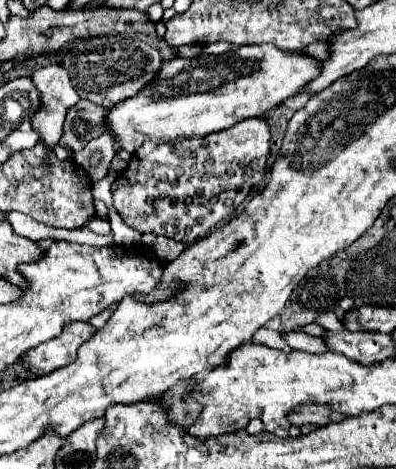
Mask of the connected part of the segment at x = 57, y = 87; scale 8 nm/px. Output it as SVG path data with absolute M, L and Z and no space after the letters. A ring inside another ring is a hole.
M48 65L32 73L32 83L40 91L40 107L30 117L32 129L38 131L40 143L50 151L58 145L62 137L62 123L66 111L78 103L78 93L66 75L62 65Z

